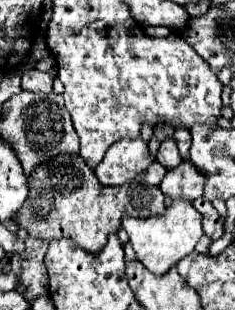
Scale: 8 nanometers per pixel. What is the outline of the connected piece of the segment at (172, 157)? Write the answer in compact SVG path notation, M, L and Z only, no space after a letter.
M167 137L167 139L161 141L161 147L157 151L157 161L161 165L165 165L167 169L173 169L181 163L181 155L177 151L177 143L175 143L173 137Z

